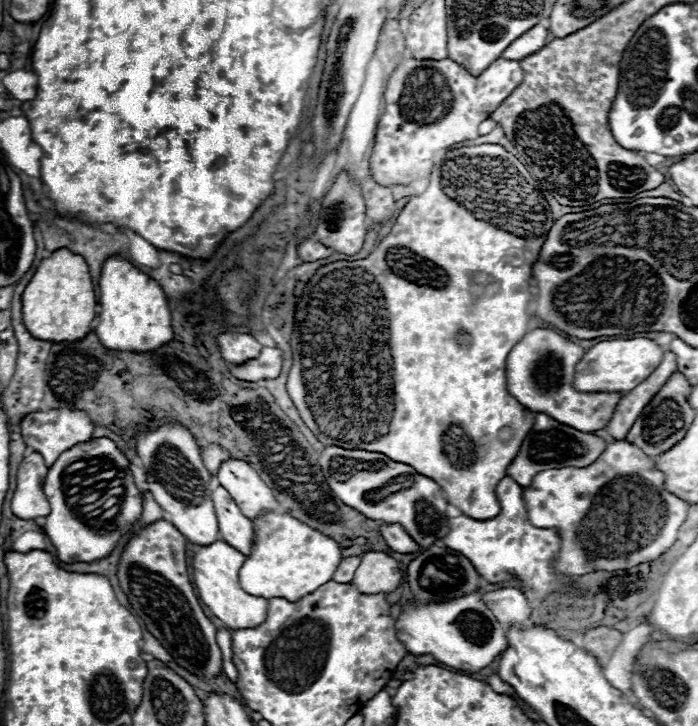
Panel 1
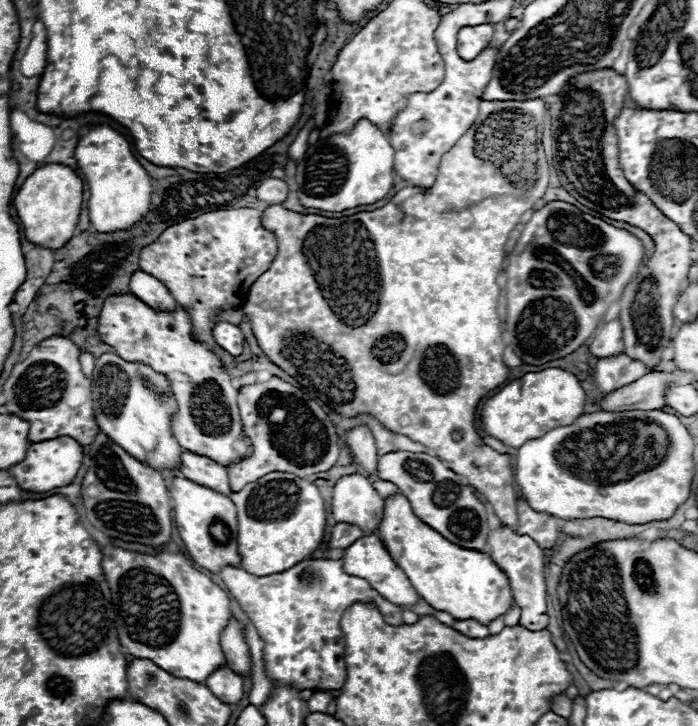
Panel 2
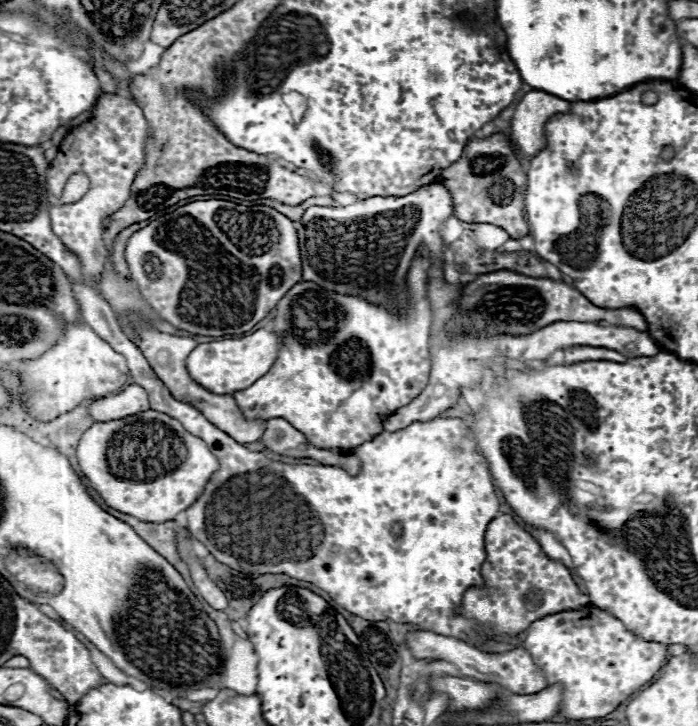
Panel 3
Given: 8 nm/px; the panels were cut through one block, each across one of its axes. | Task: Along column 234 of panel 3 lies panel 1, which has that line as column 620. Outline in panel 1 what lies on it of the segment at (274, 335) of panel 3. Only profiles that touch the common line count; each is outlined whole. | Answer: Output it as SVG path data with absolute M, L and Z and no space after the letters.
M632 338L632 340L606 340L598 342L586 350L586 356L578 362L574 388L580 392L630 392L640 382L644 382L662 362L662 348L652 338Z

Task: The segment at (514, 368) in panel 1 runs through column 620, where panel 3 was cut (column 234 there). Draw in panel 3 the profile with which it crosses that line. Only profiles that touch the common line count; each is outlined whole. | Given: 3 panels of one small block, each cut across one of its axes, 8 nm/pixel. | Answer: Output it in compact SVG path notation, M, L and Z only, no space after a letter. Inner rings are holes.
M426 254L416 256L408 272L410 310L406 318L390 314L384 308L368 304L356 296L344 296L324 290L312 282L300 282L276 306L274 330L282 334L282 346L270 372L258 378L250 388L234 394L246 418L284 418L296 430L304 432L308 442L316 448L346 448L352 450L382 432L382 420L398 408L410 404L424 386L430 374L430 304L426 300L426 270L430 262ZM352 338L360 340L370 356L352 356Z

